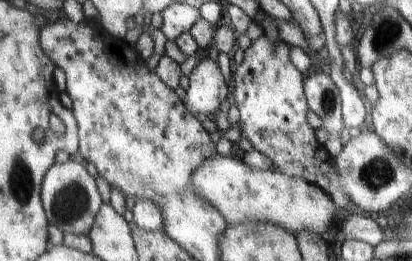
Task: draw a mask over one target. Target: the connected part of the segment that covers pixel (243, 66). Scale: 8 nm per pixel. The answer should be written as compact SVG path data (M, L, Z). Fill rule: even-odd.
M263 32L259 38L252 40L244 50L243 59L236 65L232 73L233 92L231 103L239 112L236 122L239 128L240 138L245 138L254 151L267 157L273 166L273 170L290 177L301 177L312 185L319 187L332 200L333 206L338 212L352 210L350 198L342 193L338 183L338 174L334 171L333 158L317 143L313 129L305 119L305 111L308 109L302 91L302 74L291 64L289 51L291 47L283 41L270 41Z

